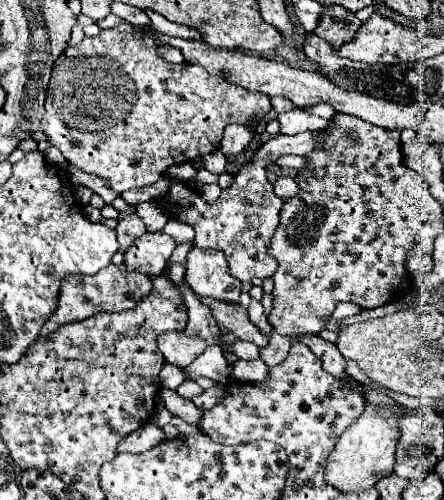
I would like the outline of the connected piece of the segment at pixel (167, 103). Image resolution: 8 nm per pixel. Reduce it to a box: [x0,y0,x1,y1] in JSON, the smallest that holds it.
[40,23,272,193]

